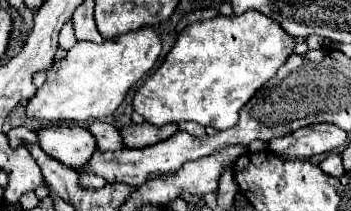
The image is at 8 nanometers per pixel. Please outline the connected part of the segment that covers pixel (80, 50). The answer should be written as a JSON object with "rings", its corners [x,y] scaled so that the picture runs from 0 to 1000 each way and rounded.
{"rings":[[[442,137],[356,156],[333,185],[299,185],[288,213],[219,194],[191,270],[157,289],[134,384],[83,469],[71,545],[94,573],[276,573],[311,555],[356,469],[362,431],[442,308],[459,251],[459,185]]]}

